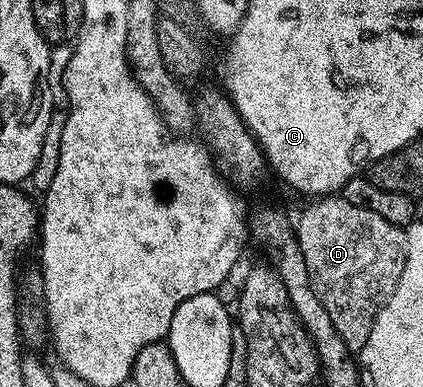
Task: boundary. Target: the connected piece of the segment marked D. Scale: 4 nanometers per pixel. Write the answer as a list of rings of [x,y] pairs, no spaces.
[[[341,194],[317,198],[310,204],[313,205],[295,220],[299,250],[307,262],[307,274],[313,289],[319,294],[319,302],[323,302],[327,314],[331,314],[331,322],[335,330],[339,330],[339,338],[343,338],[350,353],[357,354],[371,335],[371,326],[379,310],[387,302],[391,290],[395,290],[399,274],[403,274],[405,233],[399,226],[386,222],[379,214],[362,210],[360,206],[351,206],[351,202],[347,202]]]

